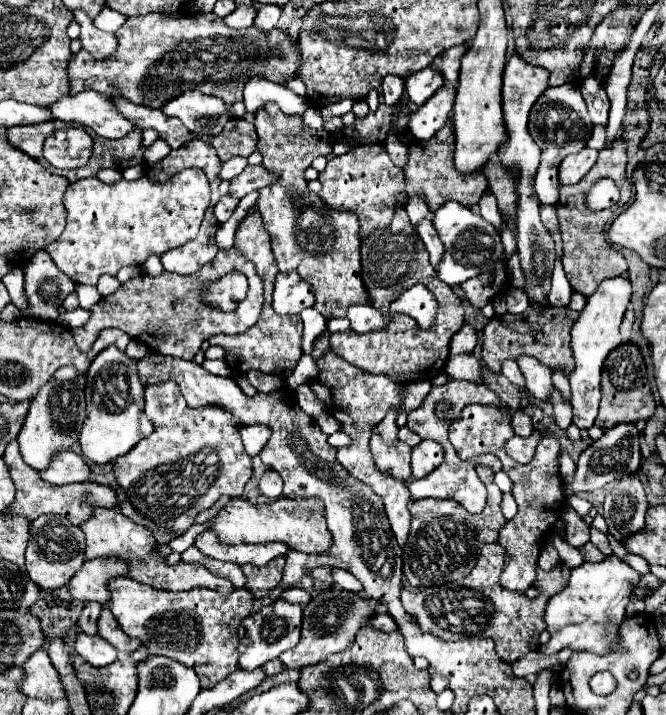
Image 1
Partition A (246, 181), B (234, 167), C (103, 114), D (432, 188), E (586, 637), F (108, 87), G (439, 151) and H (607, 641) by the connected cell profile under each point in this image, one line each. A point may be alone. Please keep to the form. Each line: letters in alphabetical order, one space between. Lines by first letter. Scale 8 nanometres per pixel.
A
B
C
D G
E H
F

